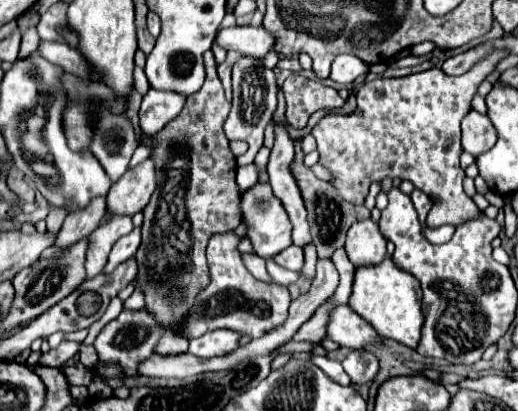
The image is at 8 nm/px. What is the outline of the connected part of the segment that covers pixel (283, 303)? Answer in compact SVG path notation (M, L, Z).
M234 231L212 237L208 243L208 265L212 281L208 289L200 291L196 305L192 305L192 317L188 317L188 339L200 337L208 329L236 329L242 335L262 337L270 329L282 325L288 317L290 293L284 285L268 285L252 277L252 273L242 263L242 253L238 251L240 237Z

